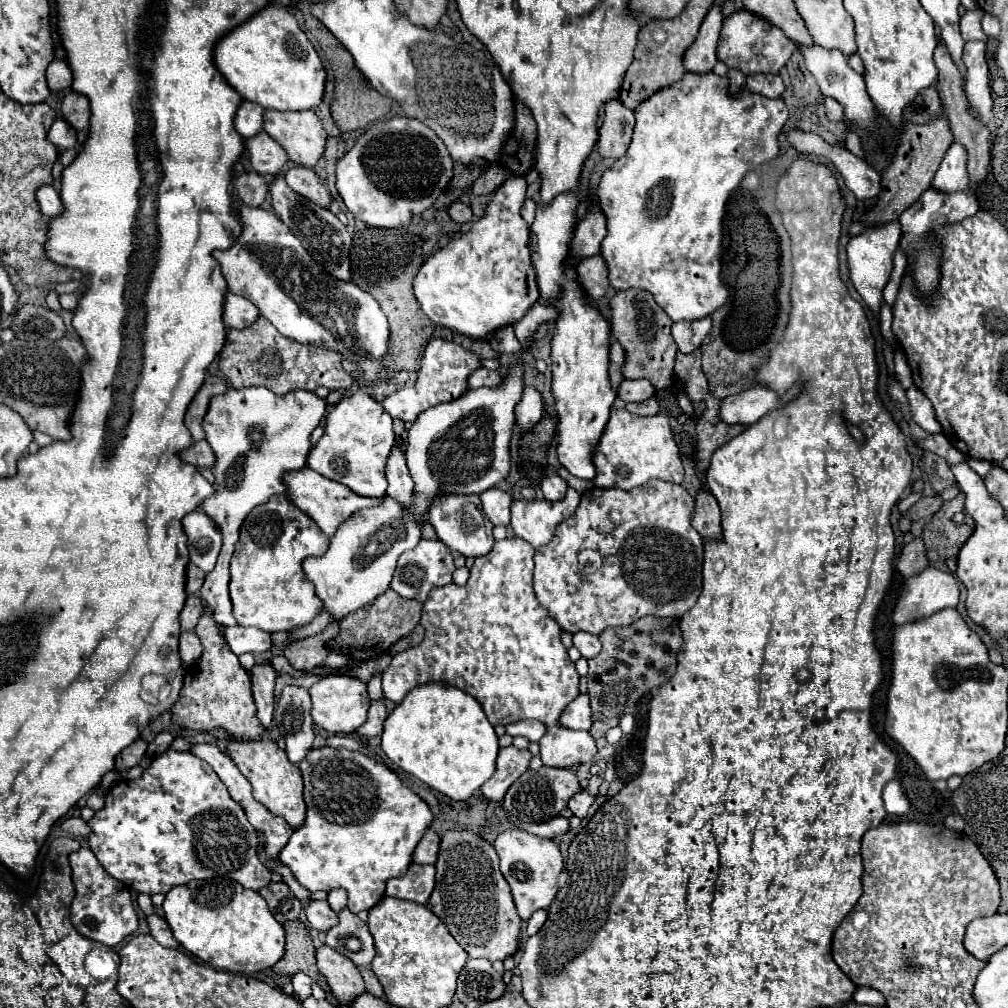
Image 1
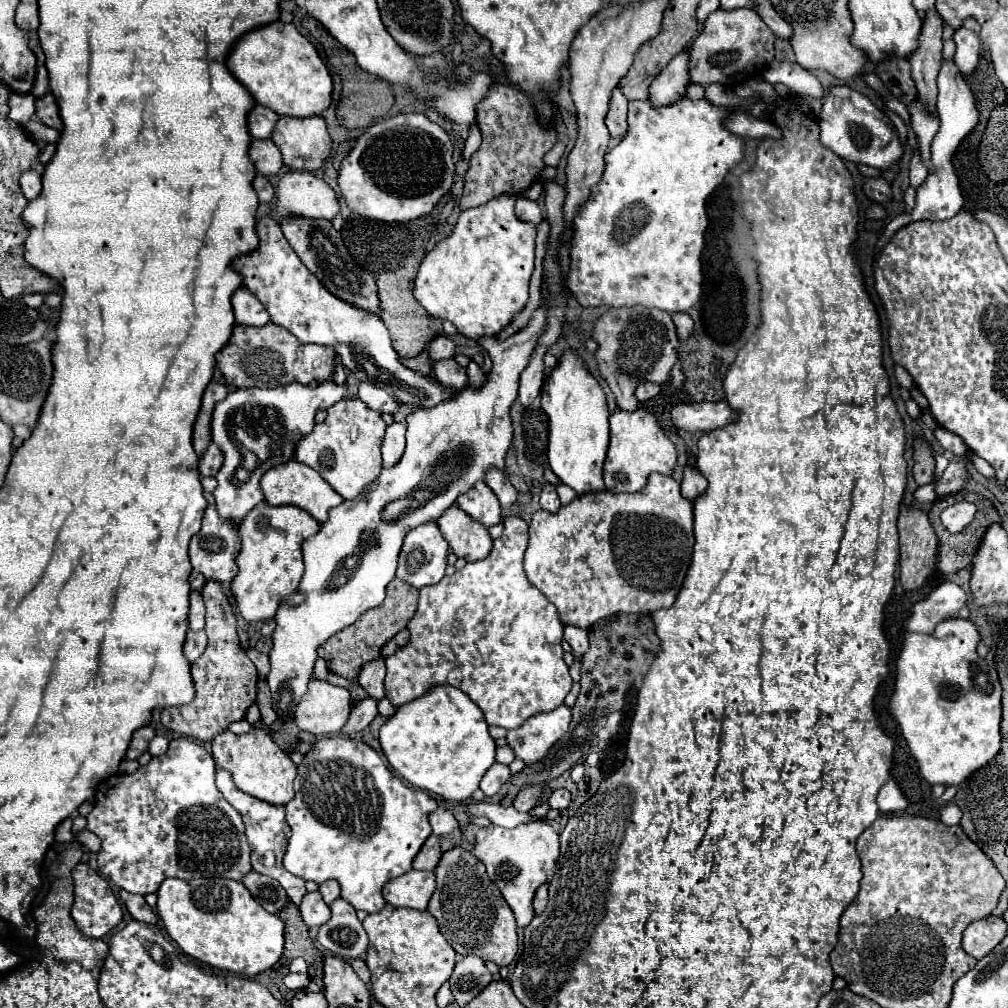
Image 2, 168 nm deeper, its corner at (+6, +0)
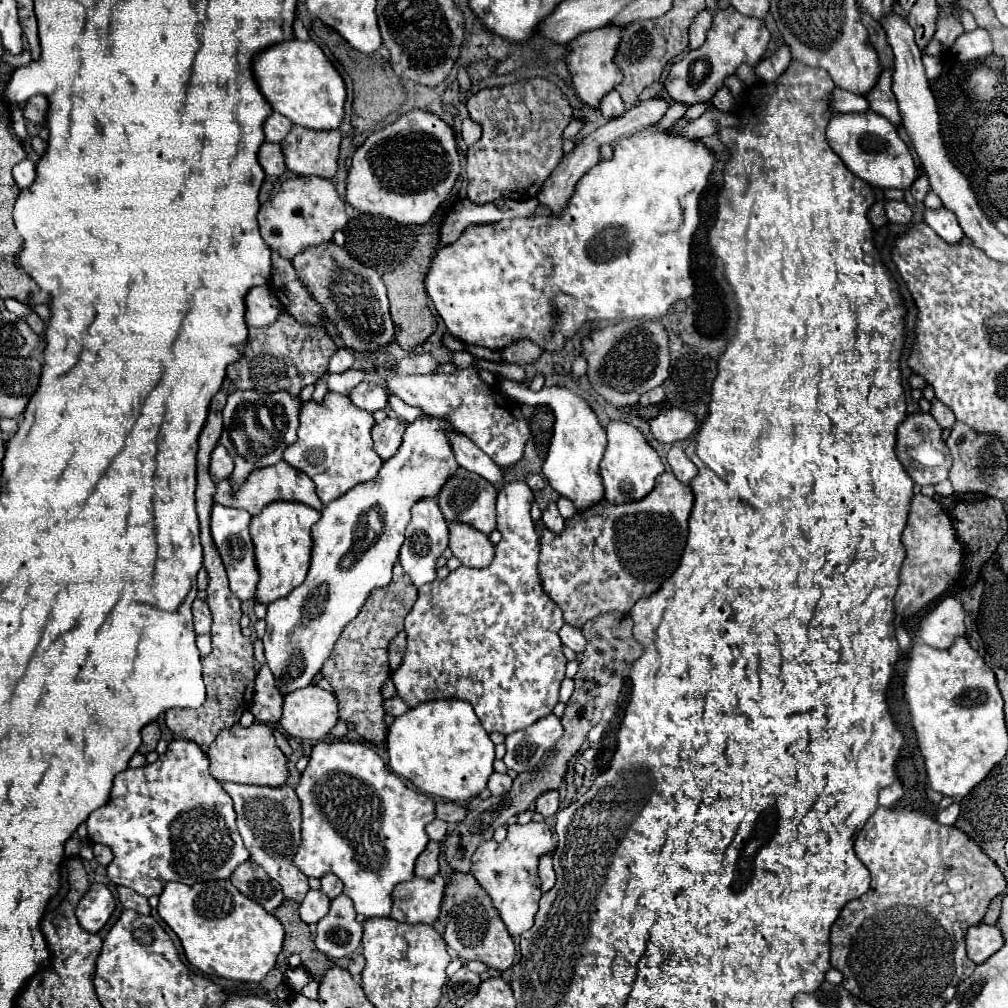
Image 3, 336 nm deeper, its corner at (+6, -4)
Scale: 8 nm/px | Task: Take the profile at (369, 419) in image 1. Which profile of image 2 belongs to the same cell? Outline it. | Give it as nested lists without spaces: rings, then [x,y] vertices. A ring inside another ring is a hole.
[[[343,398],[327,410],[323,424],[315,424],[313,432],[301,438],[295,458],[317,470],[337,494],[353,500],[381,474],[381,438],[385,438],[385,430],[387,424],[381,414],[369,410],[359,398]]]

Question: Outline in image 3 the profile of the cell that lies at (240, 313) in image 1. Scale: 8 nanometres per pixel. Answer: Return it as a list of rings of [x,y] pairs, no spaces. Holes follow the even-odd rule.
[[[257,286],[253,290],[249,290],[247,298],[247,324],[249,326],[269,326],[275,322],[275,318],[283,312],[279,298],[273,294],[273,290],[269,286]]]

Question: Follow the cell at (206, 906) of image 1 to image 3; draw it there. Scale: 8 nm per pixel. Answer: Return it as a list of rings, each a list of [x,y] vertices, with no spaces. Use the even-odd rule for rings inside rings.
[[[229,880],[203,882],[193,888],[181,882],[167,882],[157,910],[179,936],[185,958],[205,974],[237,982],[261,982],[281,952],[281,922],[257,902],[243,896]]]

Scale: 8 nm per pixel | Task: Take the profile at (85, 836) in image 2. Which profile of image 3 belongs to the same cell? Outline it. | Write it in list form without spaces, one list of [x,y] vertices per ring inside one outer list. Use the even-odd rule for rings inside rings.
[[[95,844],[95,846],[93,846],[93,852],[95,852],[95,860],[97,860],[101,866],[109,866],[109,862],[113,860],[113,852],[111,852],[107,846]]]

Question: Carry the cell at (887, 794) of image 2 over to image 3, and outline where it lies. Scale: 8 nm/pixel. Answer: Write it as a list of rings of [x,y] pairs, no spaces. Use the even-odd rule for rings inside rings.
[[[893,782],[891,786],[887,786],[887,788],[883,788],[879,792],[879,804],[885,806],[885,808],[891,808],[891,806],[895,806],[901,800],[901,796],[903,796],[901,782]]]

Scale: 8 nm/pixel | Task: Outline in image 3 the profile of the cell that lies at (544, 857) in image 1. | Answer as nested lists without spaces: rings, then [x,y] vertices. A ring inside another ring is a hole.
[[[545,822],[513,824],[507,828],[507,838],[497,844],[495,840],[481,842],[471,858],[471,874],[479,886],[489,894],[493,906],[497,908],[501,920],[505,922],[511,936],[519,936],[533,926],[533,918],[539,908],[541,880],[537,874],[537,860],[541,854],[555,850],[555,838]]]

